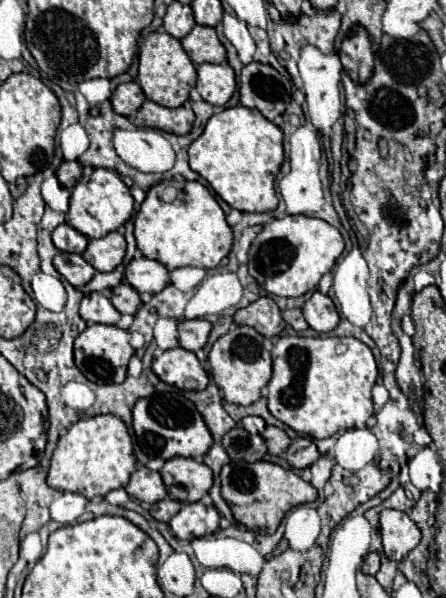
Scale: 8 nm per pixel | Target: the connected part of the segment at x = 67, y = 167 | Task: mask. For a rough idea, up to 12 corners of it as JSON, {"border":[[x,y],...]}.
{"border":[[64,161],[56,177],[64,187],[72,189],[82,177],[78,161]]}

